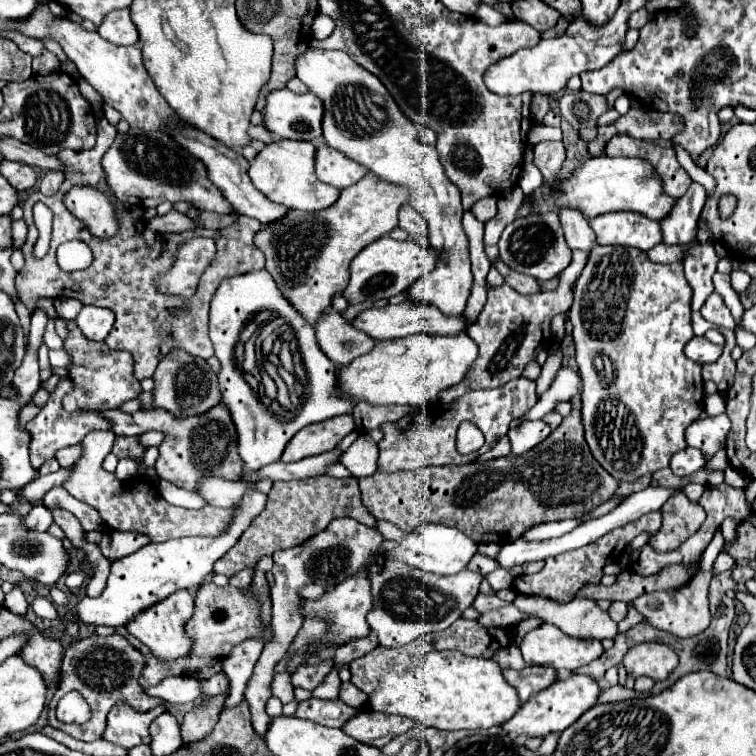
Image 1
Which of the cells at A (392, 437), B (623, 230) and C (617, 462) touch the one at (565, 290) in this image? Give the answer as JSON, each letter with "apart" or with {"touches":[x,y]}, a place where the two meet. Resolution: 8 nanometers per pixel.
{"A":{"touches":[484,389]},"B":"apart","C":{"touches":[575,282]}}

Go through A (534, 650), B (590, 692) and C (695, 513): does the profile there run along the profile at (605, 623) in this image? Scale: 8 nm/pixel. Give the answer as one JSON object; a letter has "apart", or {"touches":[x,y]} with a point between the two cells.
{"A":{"touches":[570,635]},"B":"apart","C":"apart"}

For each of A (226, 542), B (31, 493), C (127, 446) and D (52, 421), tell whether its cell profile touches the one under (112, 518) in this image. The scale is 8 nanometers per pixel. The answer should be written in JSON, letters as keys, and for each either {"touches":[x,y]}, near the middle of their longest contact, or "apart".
{"A":{"touches":[201,536]},"B":{"touches":[69,476]},"C":{"touches":[113,443]},"D":{"touches":[94,430]}}

